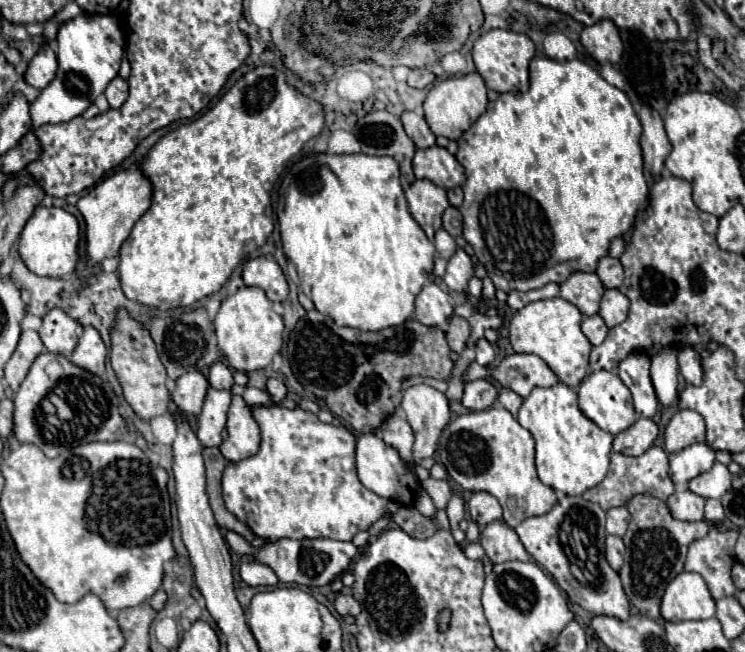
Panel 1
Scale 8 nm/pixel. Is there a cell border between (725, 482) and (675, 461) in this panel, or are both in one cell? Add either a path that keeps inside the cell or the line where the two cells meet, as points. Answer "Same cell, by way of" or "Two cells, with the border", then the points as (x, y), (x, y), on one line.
Two cells, with the border (688, 485), (689, 482), (691, 482), (693, 478), (699, 476), (699, 474), (703, 474), (703, 472), (708, 472), (713, 467), (713, 464), (716, 461)

